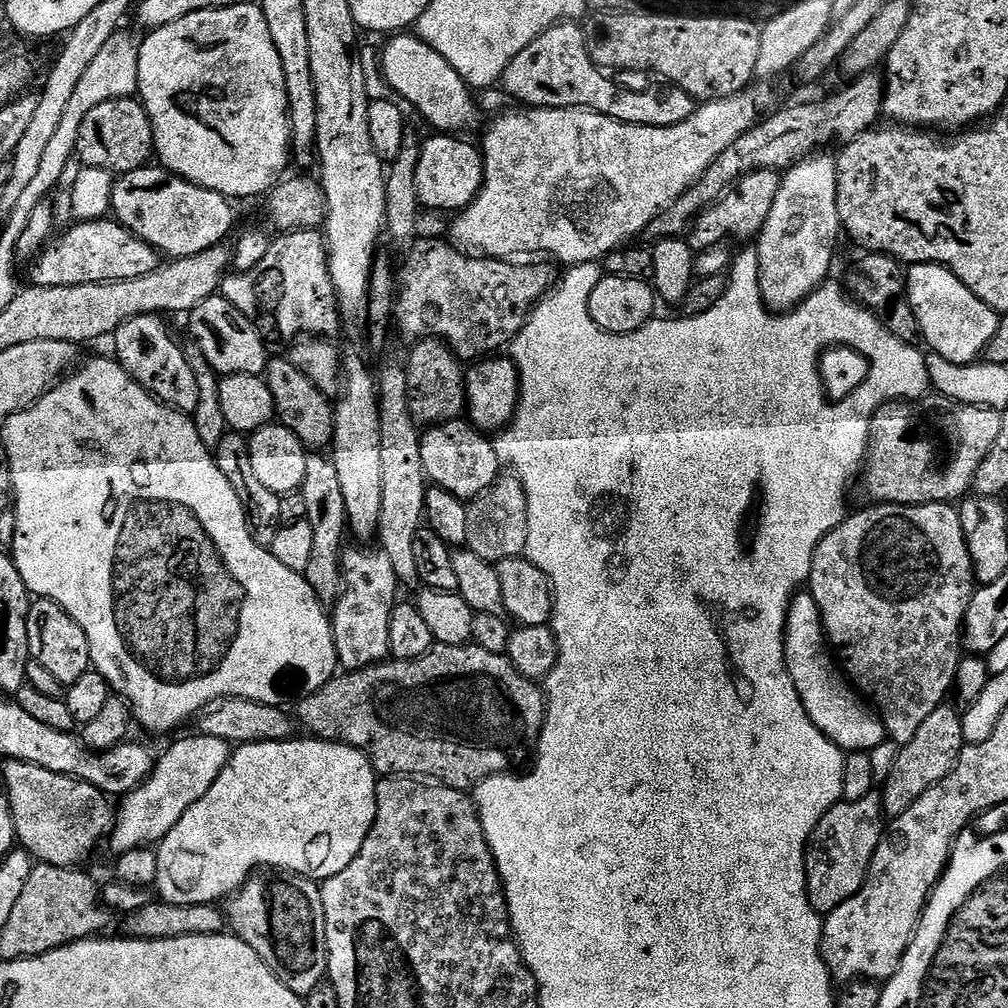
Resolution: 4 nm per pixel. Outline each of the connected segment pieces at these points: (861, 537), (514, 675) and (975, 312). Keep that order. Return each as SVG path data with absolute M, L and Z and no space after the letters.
M951 503L946 504L876 504L868 506L865 512L853 511L838 527L830 530L826 538L814 550L814 562L808 575L807 591L812 593L814 602L818 602L818 610L822 614L824 634L839 667L850 681L857 693L877 713L884 724L887 739L895 744L906 745L914 742L914 734L918 734L922 722L934 714L945 703L944 700L953 691L958 666L962 659L962 637L964 634L964 619L966 610L972 601L972 594L978 585L976 576L972 573L970 550L966 546L966 538L962 534L962 522L959 511Z
M467 643L462 646L446 646L436 644L432 651L427 652L417 660L393 660L391 658L382 664L375 664L369 668L360 668L356 672L344 672L333 676L329 684L324 684L313 696L306 696L295 705L295 719L305 728L305 733L322 740L331 740L337 744L349 744L357 748L368 757L373 768L381 777L391 778L403 776L405 778L423 778L428 782L444 785L446 788L461 790L475 789L477 784L490 779L491 776L511 773L528 756L528 752L535 753L540 743L540 732L544 729L546 719L546 697L541 685L535 680L528 680L513 666L507 655L490 654L490 650L482 650L477 644Z
M911 264L905 271L905 278L907 298L919 322L925 345L956 365L975 363L987 351L991 338L997 333L1001 315L941 264Z

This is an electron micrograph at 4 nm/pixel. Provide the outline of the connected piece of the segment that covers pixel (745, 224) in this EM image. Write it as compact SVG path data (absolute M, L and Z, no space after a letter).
M763 168L746 174L722 199L696 217L687 237L693 253L699 254L707 248L728 242L724 240L748 240L751 236L752 239L759 237L760 231L766 226L766 218L770 218L774 198L778 198L781 179L781 173L774 168Z

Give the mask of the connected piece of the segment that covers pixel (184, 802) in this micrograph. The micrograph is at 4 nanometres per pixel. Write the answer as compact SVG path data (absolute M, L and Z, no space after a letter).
M193 734L193 736L186 737L185 740L174 741L161 756L158 756L152 769L152 775L119 801L110 833L113 853L119 854L135 848L156 846L161 840L165 840L170 834L170 830L174 830L174 826L178 826L178 818L182 818L182 814L186 814L186 810L190 810L190 806L194 806L194 802L201 800L206 794L206 790L210 790L210 786L214 786L218 774L222 774L232 753L233 749L222 738Z

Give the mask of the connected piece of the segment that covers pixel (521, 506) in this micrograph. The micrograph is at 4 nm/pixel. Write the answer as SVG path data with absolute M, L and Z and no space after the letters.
M515 474L501 475L495 484L491 484L481 496L468 504L468 519L466 538L467 548L478 558L486 558L493 562L509 560L515 556L524 556L528 550L528 503L526 502L526 490L522 486L519 476Z

